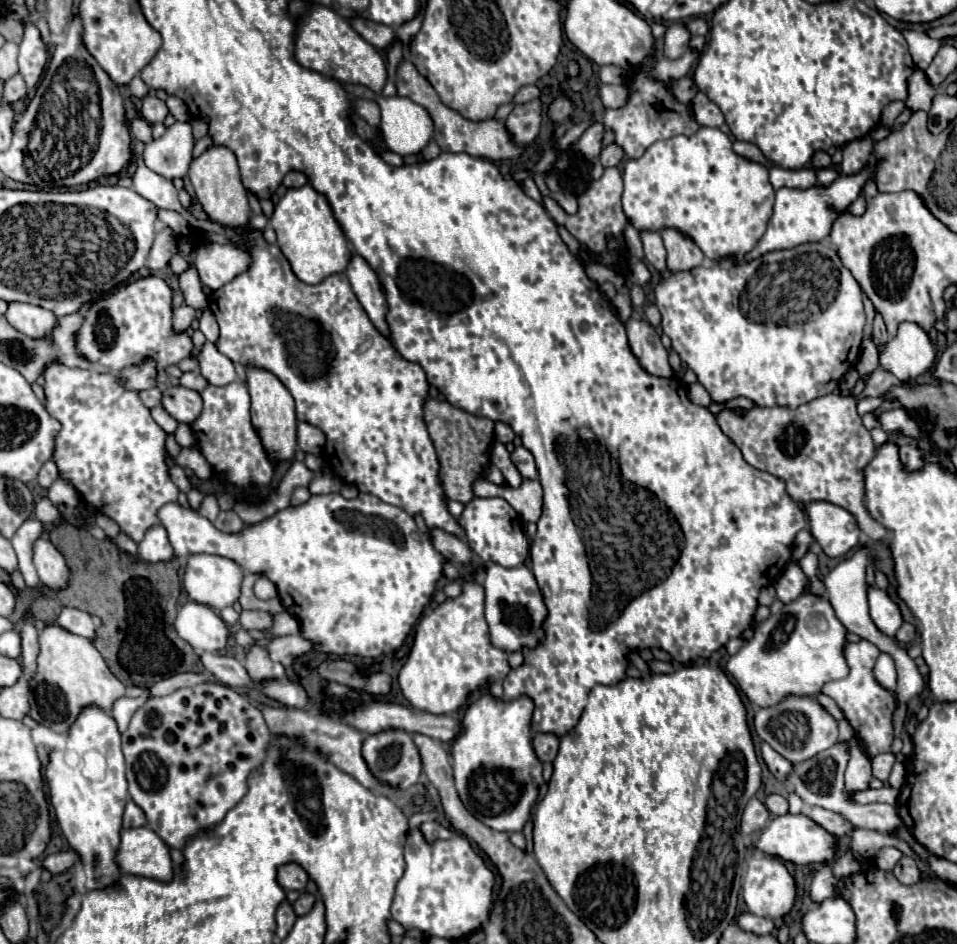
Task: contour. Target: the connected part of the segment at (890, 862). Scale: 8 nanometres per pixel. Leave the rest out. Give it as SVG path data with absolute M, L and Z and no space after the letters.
M883 847L877 855L875 855L875 865L883 871L891 871L895 867L895 863L899 861L901 851L895 847Z

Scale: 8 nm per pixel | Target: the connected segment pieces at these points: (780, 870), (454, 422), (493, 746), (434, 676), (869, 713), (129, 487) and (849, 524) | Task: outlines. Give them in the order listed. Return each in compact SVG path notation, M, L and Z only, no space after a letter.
M753 855L747 867L747 875L743 881L743 899L747 903L747 909L753 915L759 917L769 917L769 919L779 919L785 917L793 905L795 905L795 897L797 897L797 885L795 879L791 877L791 873L787 871L787 867L783 865L781 859L775 857L763 857L763 855Z
M433 397L425 399L423 405L423 421L427 423L427 431L431 435L433 447L439 453L439 481L443 485L443 491L449 499L455 499L459 503L469 503L475 495L471 489L471 483L485 475L489 465L489 449L493 443L493 421L485 417L469 415L463 409L451 407L447 401L437 401Z
M483 695L475 703L471 703L463 717L463 731L453 741L453 773L455 785L463 805L487 827L495 831L521 831L529 821L531 807L539 799L539 789L543 785L541 777L541 761L537 759L531 745L531 713L533 703L529 697L519 697L509 703L503 699L495 699L491 695Z
M467 581L467 583L463 583L463 593L457 599L447 599L431 615L421 617L421 621L417 623L417 629L415 629L413 647L409 651L405 665L399 671L397 681L399 681L403 697L415 709L435 713L435 715L449 715L449 713L457 711L473 691L487 685L489 679L495 679L495 681L505 679L505 675L509 671L511 671L511 667L507 663L507 653L499 651L499 647L491 645L491 639L489 639L487 621L483 615L483 585L477 581Z
M861 639L857 643L847 643L843 649L843 657L849 665L849 675L837 681L831 681L823 687L823 693L835 699L835 703L841 707L845 719L855 731L855 737L865 747L865 753L869 759L873 759L879 753L887 753L893 741L893 713L897 707L897 695L885 687L881 687L873 675L873 665L879 657L879 649Z
M49 363L45 377L45 409L61 423L59 435L55 435L53 463L59 467L59 477L75 487L81 501L93 507L97 513L113 519L119 529L135 543L143 541L147 529L161 525L157 511L165 503L177 501L179 489L167 475L167 449L165 431L153 421L147 407L139 399L137 391L127 389L111 371L93 371L67 367L63 363Z
M815 501L807 505L811 535L829 557L841 557L859 543L861 531L855 517L839 505Z

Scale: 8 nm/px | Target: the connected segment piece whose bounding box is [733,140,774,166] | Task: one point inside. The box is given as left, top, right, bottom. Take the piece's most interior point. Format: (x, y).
(745, 149)

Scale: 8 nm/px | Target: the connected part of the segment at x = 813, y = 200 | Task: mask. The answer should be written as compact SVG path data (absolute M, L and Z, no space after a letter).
M867 167L855 175L839 175L839 179L829 185L829 187L823 187L823 185L815 185L811 189L805 189L805 191L799 191L799 189L779 189L775 193L775 201L773 201L773 215L767 223L767 231L765 235L759 239L759 243L755 245L755 249L751 253L747 253L745 261L751 261L751 259L757 259L769 251L779 251L779 249L791 249L791 247L797 247L797 245L803 245L803 243L819 243L823 241L829 231L831 231L831 225L835 221L835 215L837 211L847 211L849 203L853 203L863 185L869 181L869 179L875 179L875 175L871 171L867 171Z

